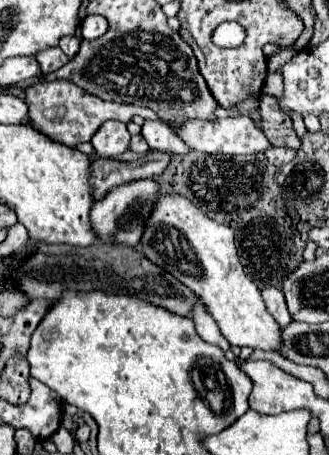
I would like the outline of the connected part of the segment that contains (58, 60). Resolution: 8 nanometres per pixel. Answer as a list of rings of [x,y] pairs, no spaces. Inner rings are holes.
[[[49,48],[49,50],[43,50],[39,54],[35,54],[37,62],[41,64],[41,72],[43,74],[51,74],[55,70],[59,70],[61,66],[65,66],[71,58],[67,54],[63,54],[61,48]]]

